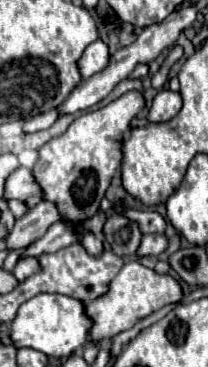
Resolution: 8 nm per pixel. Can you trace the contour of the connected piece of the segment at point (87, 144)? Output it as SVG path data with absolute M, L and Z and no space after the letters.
M129 91L103 109L77 117L61 137L53 137L39 149L39 159L31 169L33 179L41 187L41 199L57 205L61 221L77 223L75 235L79 235L79 243L91 257L99 257L103 253L103 241L85 229L85 223L99 211L101 199L105 197L113 175L121 167L121 141L129 131L131 119L143 109L143 105L143 93Z

